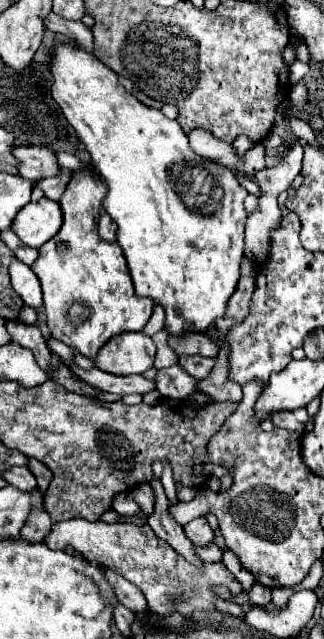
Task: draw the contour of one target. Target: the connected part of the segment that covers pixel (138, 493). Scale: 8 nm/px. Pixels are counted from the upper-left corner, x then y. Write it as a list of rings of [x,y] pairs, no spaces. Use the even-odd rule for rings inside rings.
[[[147,482],[135,486],[135,488],[133,488],[133,496],[135,496],[137,504],[141,506],[141,510],[143,510],[145,514],[151,514],[151,512],[153,512],[153,502],[155,502],[155,498],[153,498],[153,490],[151,490],[151,486],[149,486]]]

